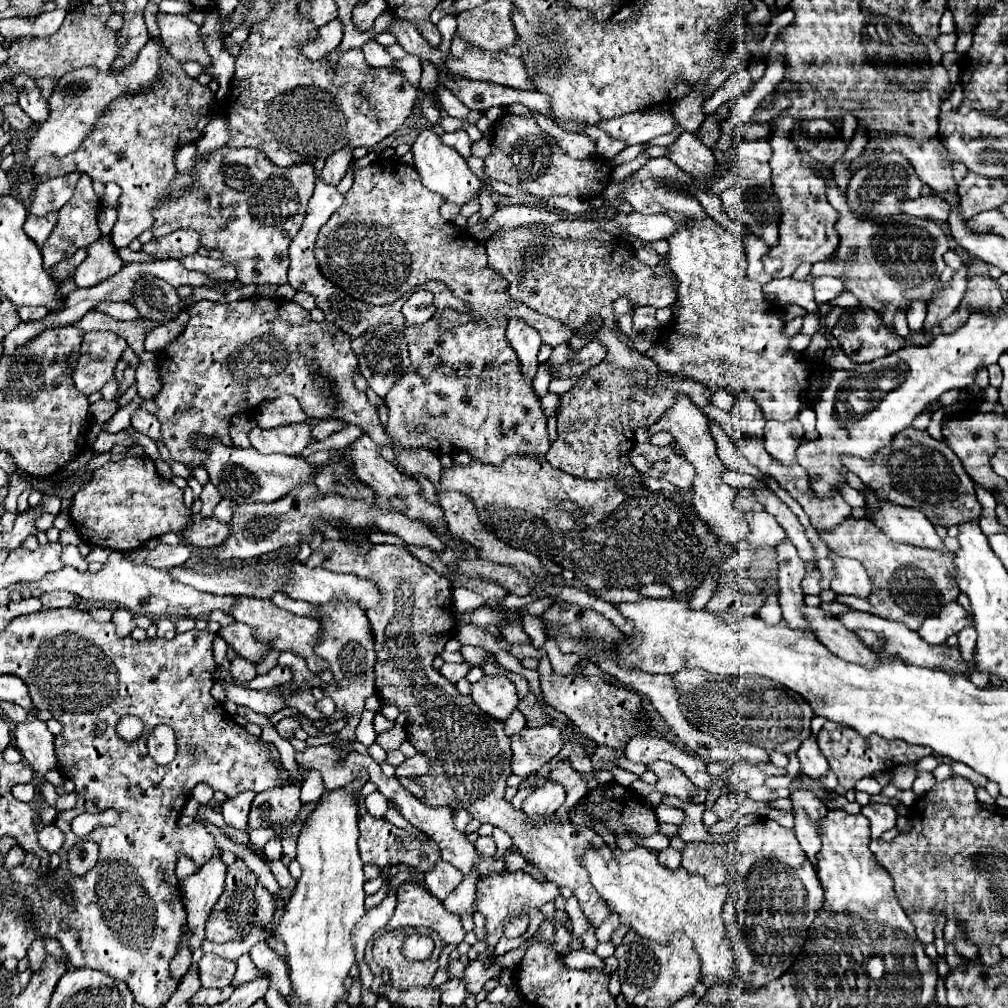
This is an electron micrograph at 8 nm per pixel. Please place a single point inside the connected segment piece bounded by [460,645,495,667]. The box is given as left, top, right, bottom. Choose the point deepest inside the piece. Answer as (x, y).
(475, 656)

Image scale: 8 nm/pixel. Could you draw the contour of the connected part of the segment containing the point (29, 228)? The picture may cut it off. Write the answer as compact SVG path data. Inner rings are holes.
M54 211L54 213L48 213L48 215L44 215L44 217L32 215L32 217L28 217L26 223L24 223L24 231L26 231L26 235L28 235L38 247L42 247L44 241L48 239L48 235L52 233L54 225L56 225L56 219L58 219L58 213L56 213L56 211Z

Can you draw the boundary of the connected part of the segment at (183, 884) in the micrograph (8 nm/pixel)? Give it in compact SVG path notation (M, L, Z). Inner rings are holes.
M216 849L210 861L196 875L180 881L180 889L186 897L186 913L188 913L188 929L180 941L180 947L190 947L194 951L204 941L204 923L224 889L226 865L220 859L220 855L222 851Z

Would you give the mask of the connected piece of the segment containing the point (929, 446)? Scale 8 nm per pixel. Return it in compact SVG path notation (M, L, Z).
M908 427L896 433L892 445L880 449L872 463L860 457L844 457L844 465L858 473L868 487L882 491L884 499L924 511L934 525L952 527L966 521L980 521L982 507L976 499L972 479L964 471L960 459L956 459L954 451L946 443L930 437L928 431Z

